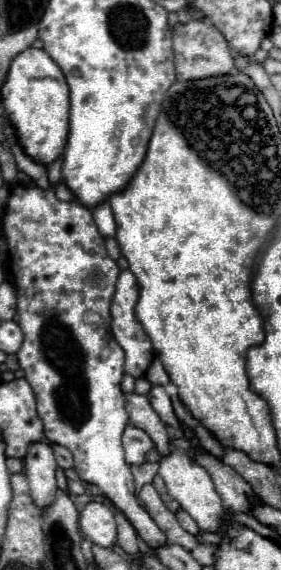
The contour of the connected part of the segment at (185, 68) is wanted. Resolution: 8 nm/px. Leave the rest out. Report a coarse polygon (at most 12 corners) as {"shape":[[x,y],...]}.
{"shape":[[206,20],[172,32],[176,78],[228,74],[234,54]]}

